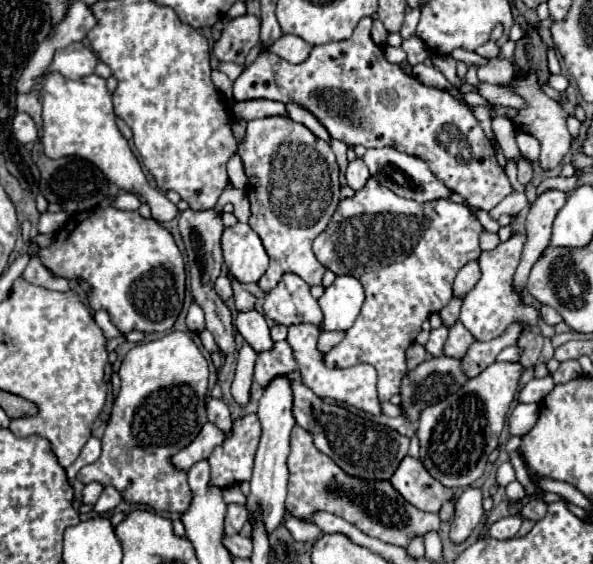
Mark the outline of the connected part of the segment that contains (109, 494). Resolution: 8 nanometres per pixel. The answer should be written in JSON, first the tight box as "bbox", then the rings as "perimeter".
{"bbox":[94,487,122,515],"perimeter":[[[104,487],[104,493],[102,493],[100,499],[94,503],[94,511],[100,513],[100,515],[110,513],[120,501],[122,501],[122,495],[120,495],[114,487]]]}

